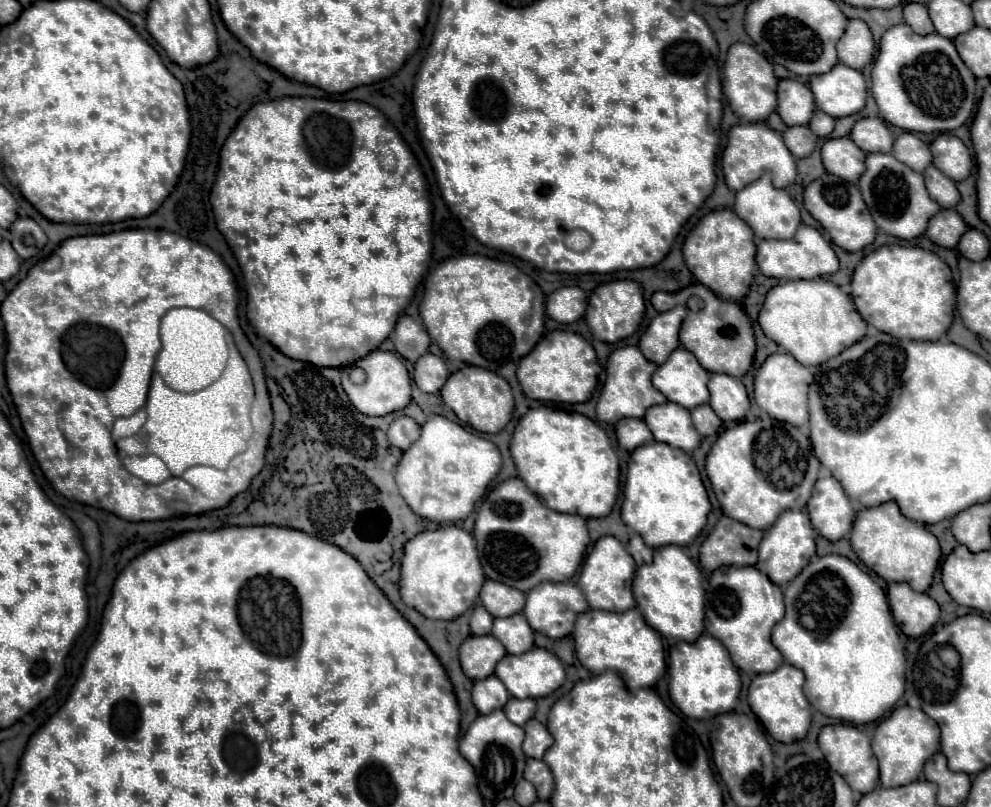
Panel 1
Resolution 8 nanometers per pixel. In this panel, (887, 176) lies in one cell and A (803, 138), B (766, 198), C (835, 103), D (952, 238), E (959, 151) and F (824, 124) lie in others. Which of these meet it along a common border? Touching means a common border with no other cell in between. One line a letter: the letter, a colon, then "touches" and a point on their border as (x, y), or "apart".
A: apart
B: apart
C: apart
D: touches (930, 220)
E: apart
F: apart

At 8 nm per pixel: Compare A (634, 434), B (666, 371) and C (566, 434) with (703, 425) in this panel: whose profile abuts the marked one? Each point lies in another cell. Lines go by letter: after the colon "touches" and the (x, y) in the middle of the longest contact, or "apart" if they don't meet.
A: apart
B: touches (699, 405)
C: apart

